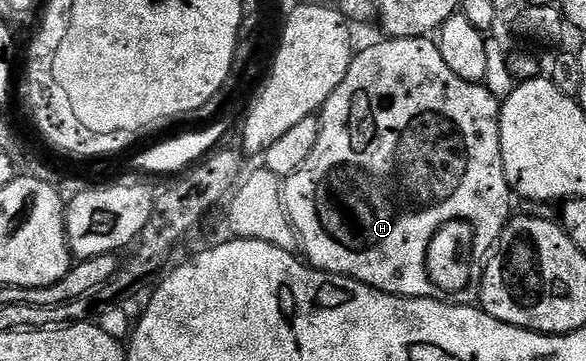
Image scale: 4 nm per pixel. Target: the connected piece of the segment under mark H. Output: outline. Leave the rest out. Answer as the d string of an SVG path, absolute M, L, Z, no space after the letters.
M420 36L419 38L381 38L378 44L365 48L356 53L335 94L327 98L324 108L319 113L321 129L319 130L319 142L315 142L315 150L295 174L284 177L283 195L285 197L285 209L289 215L289 221L297 232L300 247L305 248L304 259L314 268L322 272L332 272L334 276L350 276L353 280L363 282L380 292L386 292L392 296L406 298L434 299L438 295L436 286L432 284L428 276L428 247L437 232L452 220L462 220L472 225L476 236L476 243L485 250L492 249L501 237L501 231L511 219L509 212L509 196L511 189L505 171L503 170L503 154L501 153L501 105L502 101L491 94L491 90L484 83L476 84L459 78L459 74L451 71L451 66L443 62L443 54L437 49L432 39Z

